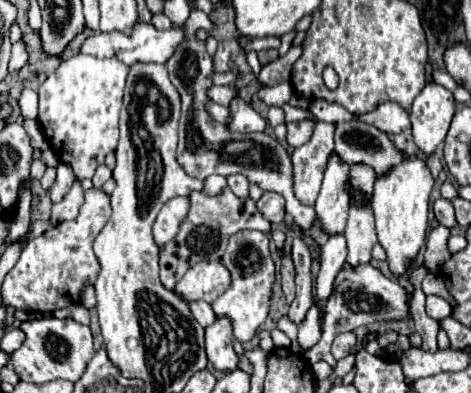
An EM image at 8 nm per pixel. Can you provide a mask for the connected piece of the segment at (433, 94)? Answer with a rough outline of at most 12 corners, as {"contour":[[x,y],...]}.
{"contour":[[439,84],[413,100],[413,142],[433,154],[445,140],[455,100]]}

